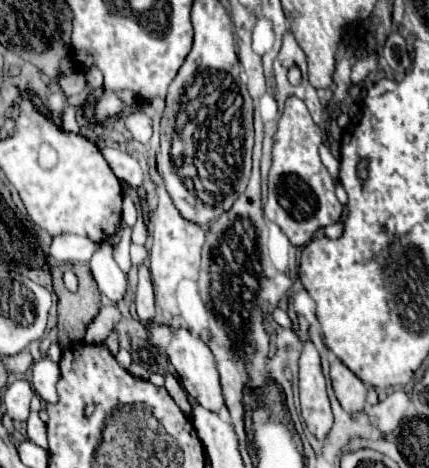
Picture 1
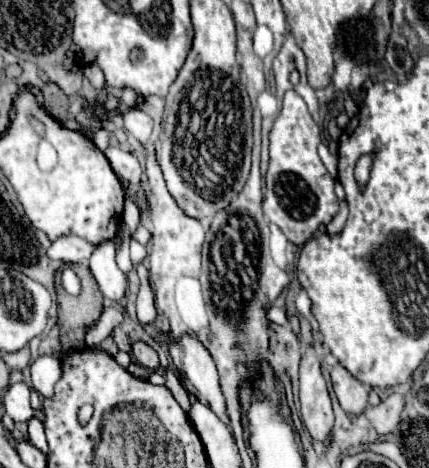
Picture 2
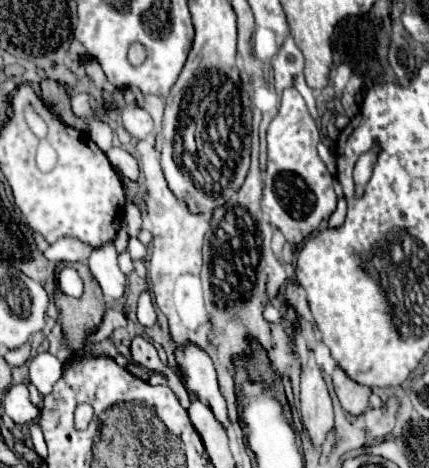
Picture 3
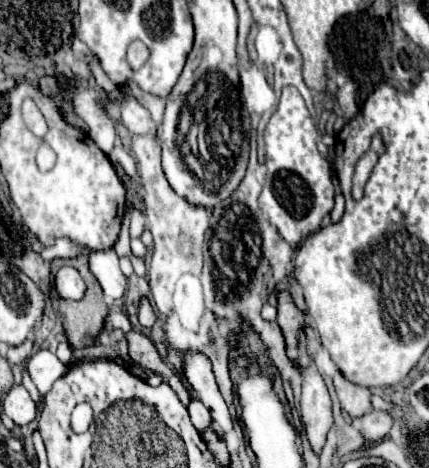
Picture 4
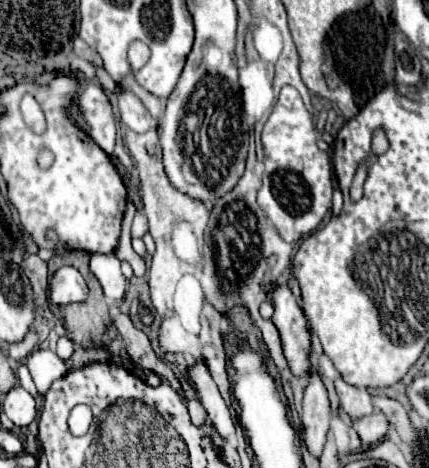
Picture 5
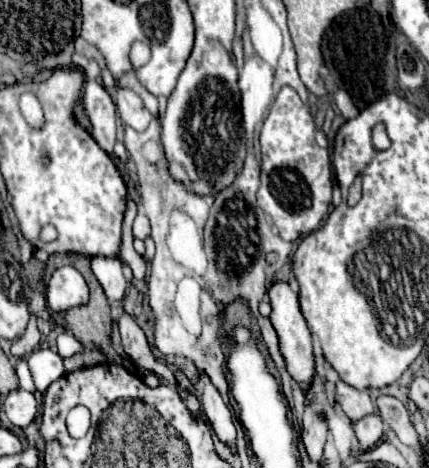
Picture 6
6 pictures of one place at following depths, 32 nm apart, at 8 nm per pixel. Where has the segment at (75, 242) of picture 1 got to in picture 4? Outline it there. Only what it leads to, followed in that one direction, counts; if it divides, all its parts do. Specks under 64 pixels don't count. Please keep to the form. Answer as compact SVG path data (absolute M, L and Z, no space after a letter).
M58 238L54 246L44 248L40 254L42 254L44 260L52 261L52 258L74 258L74 256L78 256L78 254L88 254L88 252L90 252L90 250L86 250L86 248L82 248L82 246L74 244L74 242L70 242L70 240L66 240L66 238Z

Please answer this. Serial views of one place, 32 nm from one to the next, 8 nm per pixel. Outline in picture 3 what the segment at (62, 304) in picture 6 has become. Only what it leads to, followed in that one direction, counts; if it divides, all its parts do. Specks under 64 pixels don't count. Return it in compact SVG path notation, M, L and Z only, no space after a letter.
M60 270L58 272L58 288L60 292L64 292L66 296L82 296L84 292L84 282L80 280L80 276L76 274L76 270Z

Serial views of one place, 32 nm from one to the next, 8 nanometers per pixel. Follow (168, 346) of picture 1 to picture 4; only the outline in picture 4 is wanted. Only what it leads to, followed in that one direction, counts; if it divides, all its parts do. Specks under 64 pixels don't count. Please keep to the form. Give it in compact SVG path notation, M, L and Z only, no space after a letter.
M192 354L184 358L184 378L190 384L190 388L198 394L200 402L210 410L216 430L222 434L232 432L232 418L214 382L210 360L204 354Z

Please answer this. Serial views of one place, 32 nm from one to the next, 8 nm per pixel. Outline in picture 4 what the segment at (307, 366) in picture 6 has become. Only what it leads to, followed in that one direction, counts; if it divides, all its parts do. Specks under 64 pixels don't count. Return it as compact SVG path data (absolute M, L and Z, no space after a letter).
M280 290L276 292L276 300L278 300L278 314L276 314L276 324L282 330L284 342L286 342L286 354L292 360L292 364L302 370L302 342L306 340L304 334L304 314L300 312L300 308L294 304L292 296L288 290Z

